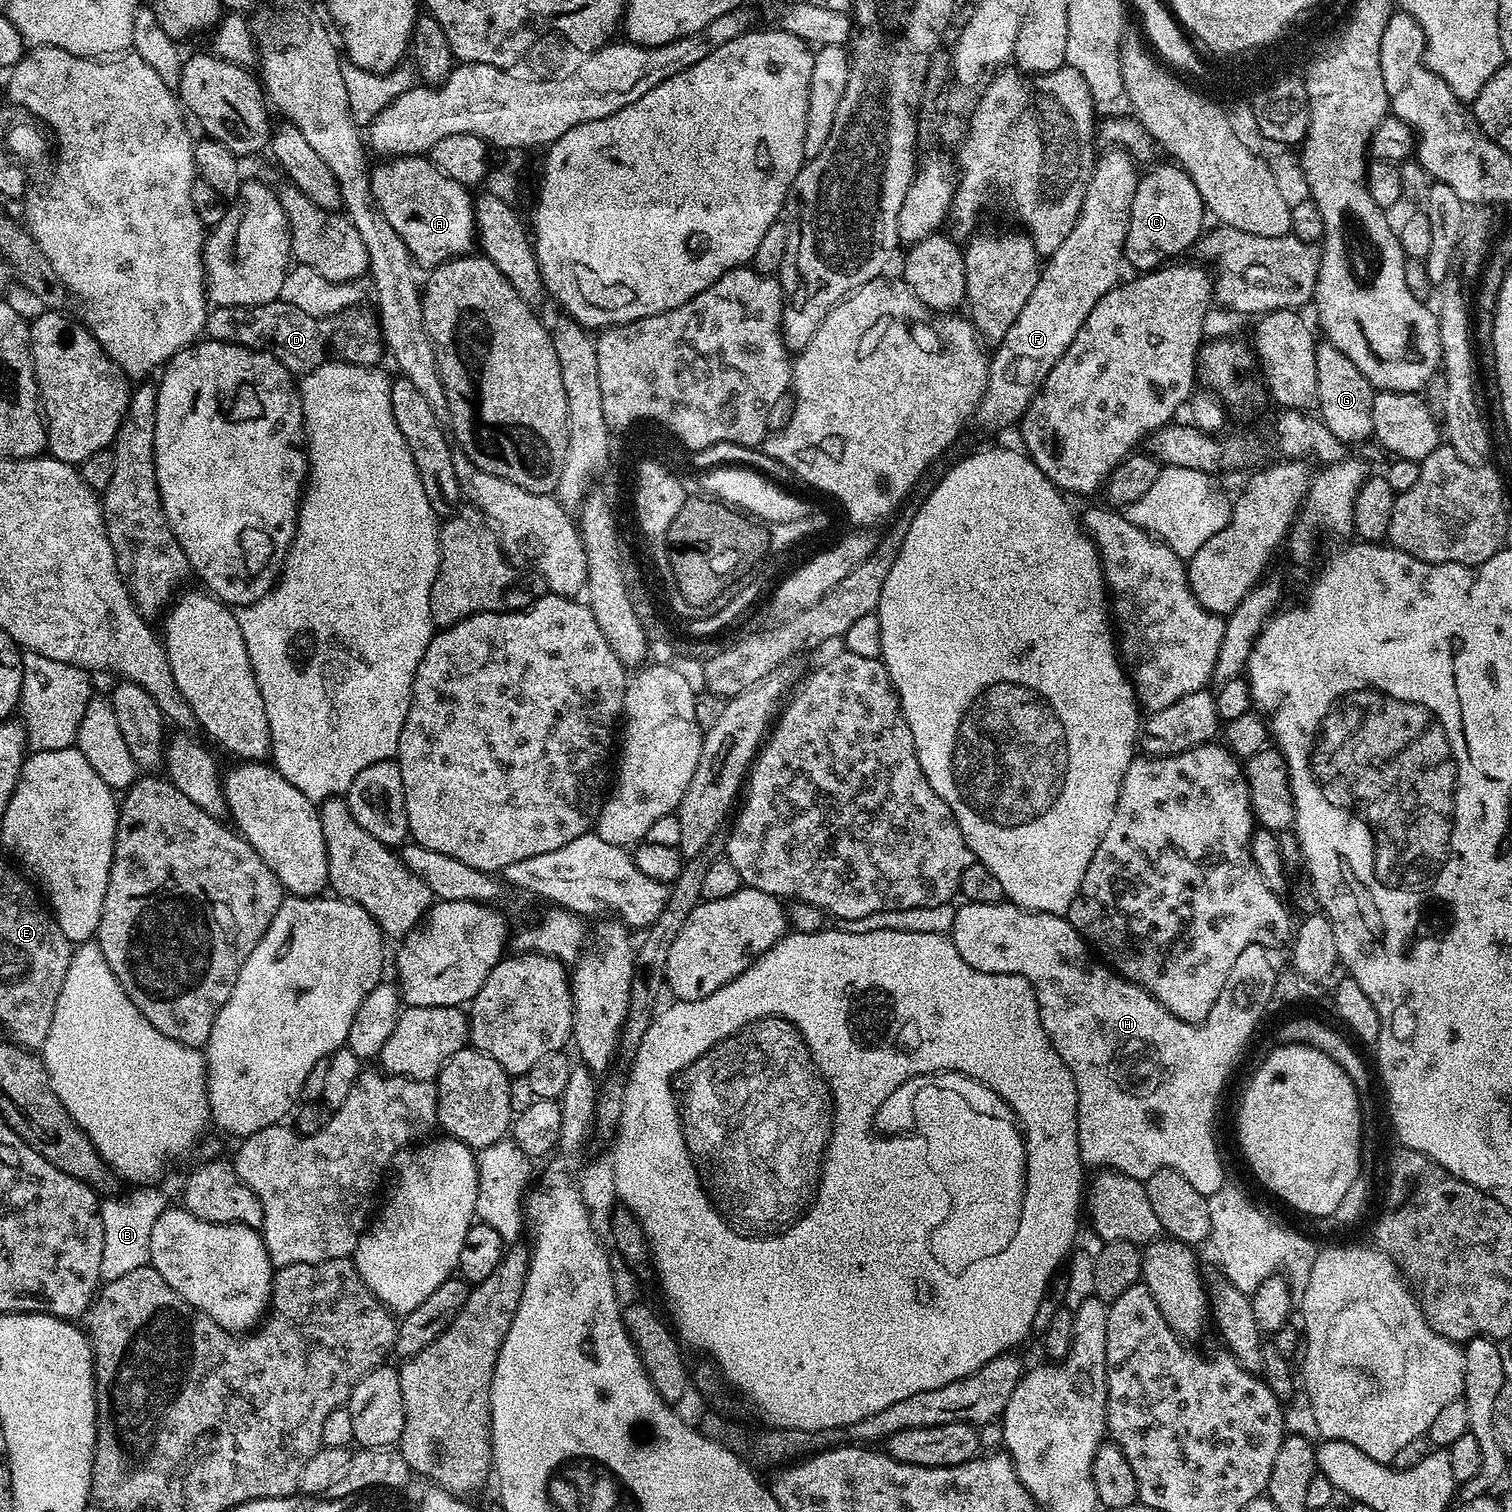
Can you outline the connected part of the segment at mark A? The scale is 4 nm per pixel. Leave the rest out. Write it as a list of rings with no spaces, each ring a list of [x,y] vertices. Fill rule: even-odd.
[[[423,155],[397,156],[385,159],[380,165],[371,169],[372,189],[374,198],[390,226],[406,242],[408,253],[412,255],[417,265],[425,264],[425,269],[431,270],[437,264],[445,264],[457,256],[466,256],[473,251],[477,243],[477,230],[475,210],[473,208],[474,196],[465,185],[454,182],[446,174],[442,174],[432,165],[431,159]]]

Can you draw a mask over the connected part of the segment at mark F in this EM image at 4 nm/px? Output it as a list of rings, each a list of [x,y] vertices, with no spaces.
[[[1110,148],[1110,151],[1105,155],[1103,153],[1097,159],[1090,186],[1087,187],[1086,198],[1083,199],[1083,208],[1079,212],[1074,229],[1070,230],[1070,234],[1058,246],[1058,250],[1045,261],[1038,285],[1030,294],[1030,299],[1022,308],[1021,314],[1018,314],[1014,326],[1010,326],[1010,334],[1006,334],[1006,338],[993,351],[996,353],[988,364],[988,385],[978,409],[978,421],[980,420],[982,427],[1008,428],[1019,421],[1028,409],[1037,388],[1043,384],[1050,370],[1069,348],[1091,310],[1109,290],[1119,283],[1120,264],[1123,265],[1124,262],[1126,232],[1129,229],[1130,209],[1140,177],[1140,170],[1137,168],[1139,168],[1137,161],[1121,148]]]

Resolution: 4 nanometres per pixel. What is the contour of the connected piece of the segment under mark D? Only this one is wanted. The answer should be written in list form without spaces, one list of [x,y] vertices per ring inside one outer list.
[[[282,299],[271,300],[268,304],[253,308],[216,306],[208,313],[206,336],[209,340],[221,340],[227,344],[241,344],[247,348],[267,350],[293,374],[314,371],[333,353],[345,362],[365,366],[379,365],[381,363],[379,360],[385,359],[386,349],[377,313],[369,310],[363,316],[358,311],[360,310],[347,310],[339,315],[311,316]]]

